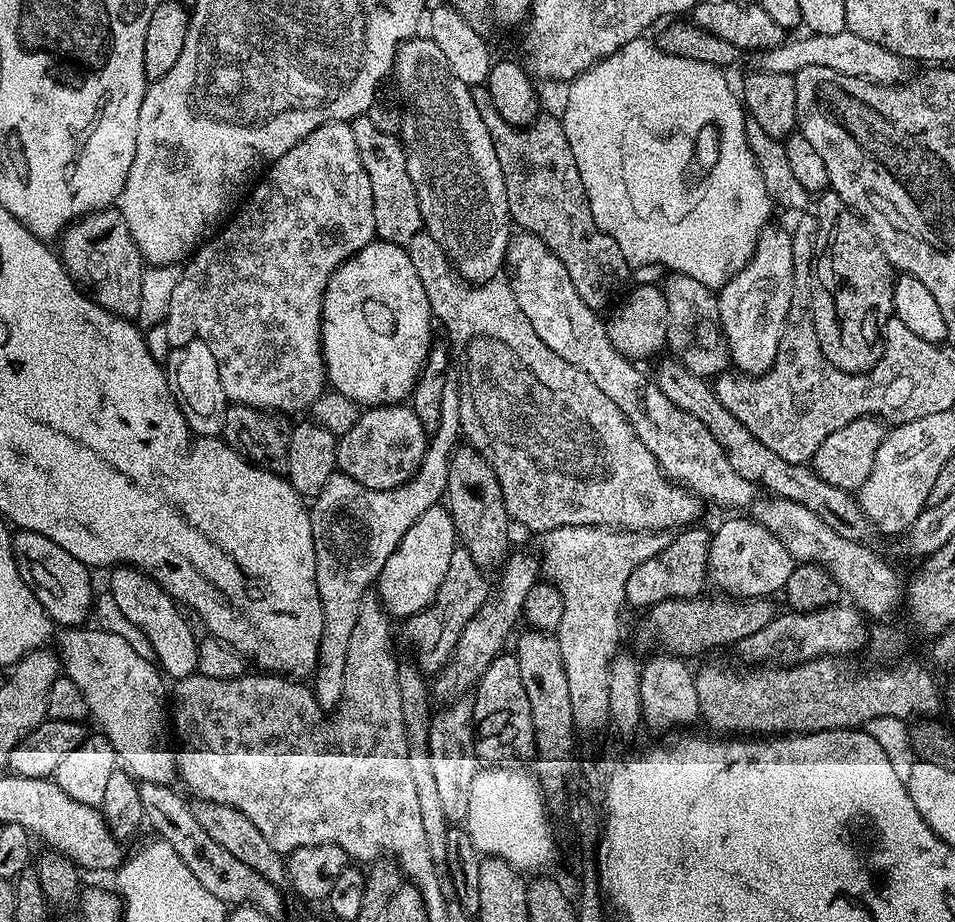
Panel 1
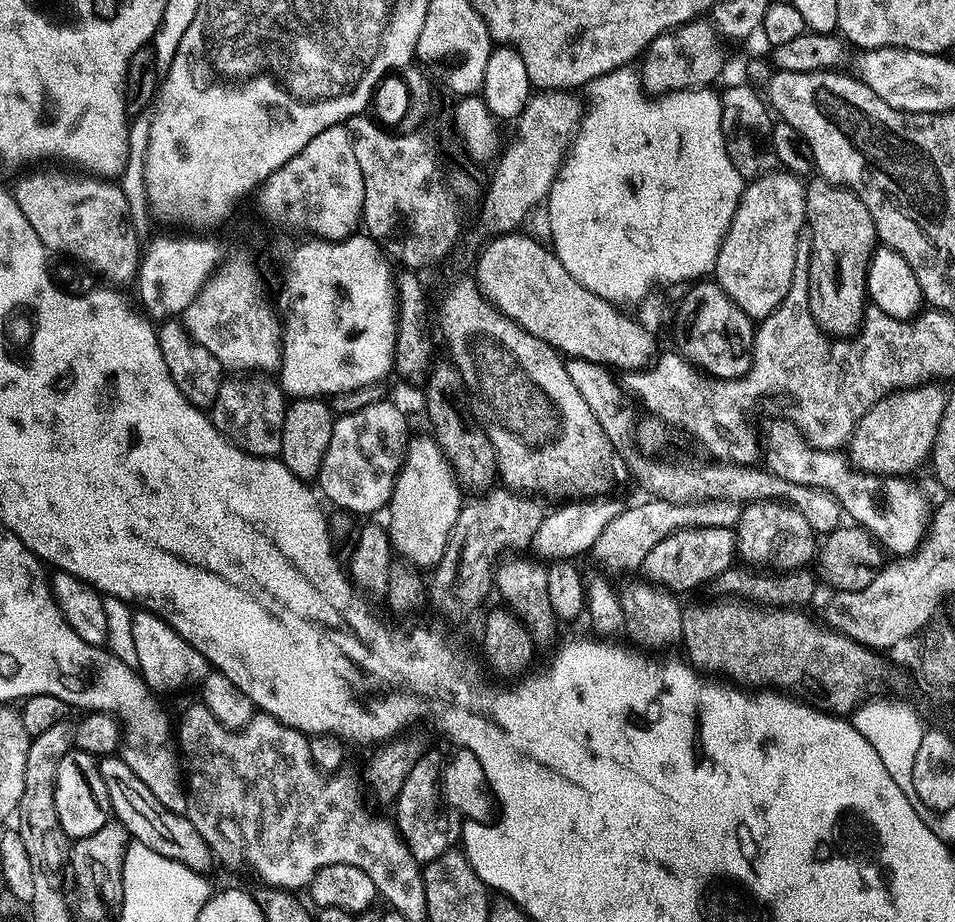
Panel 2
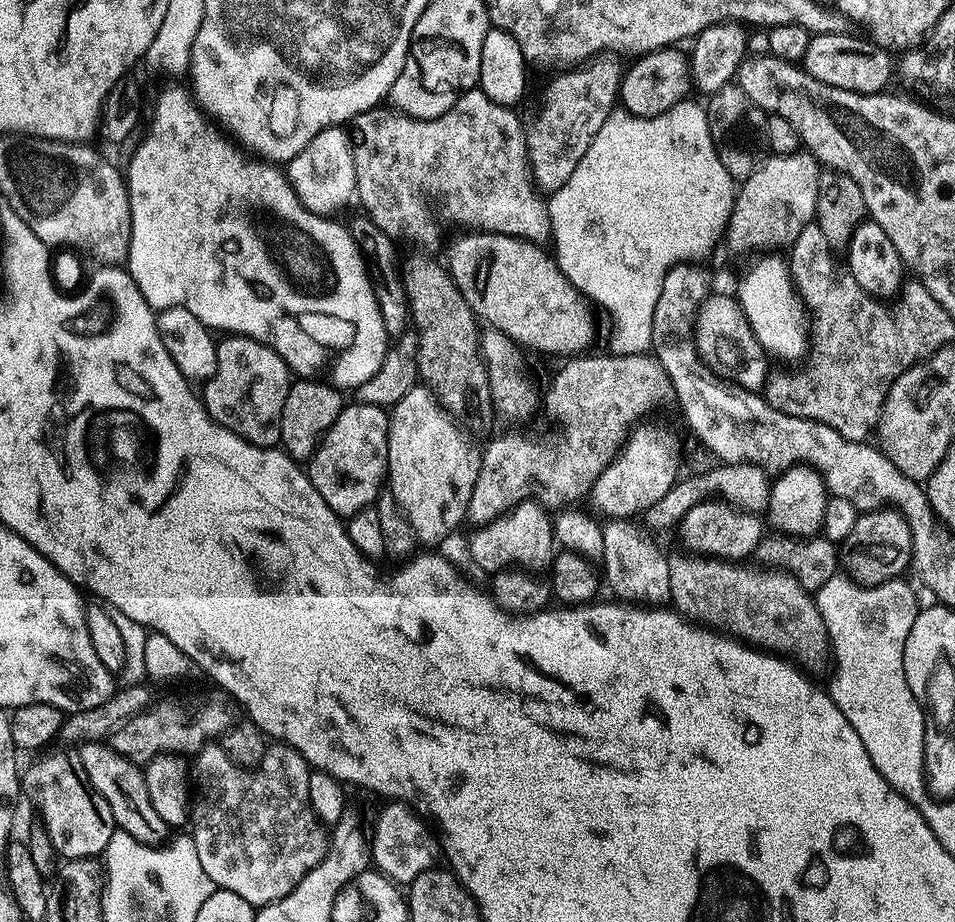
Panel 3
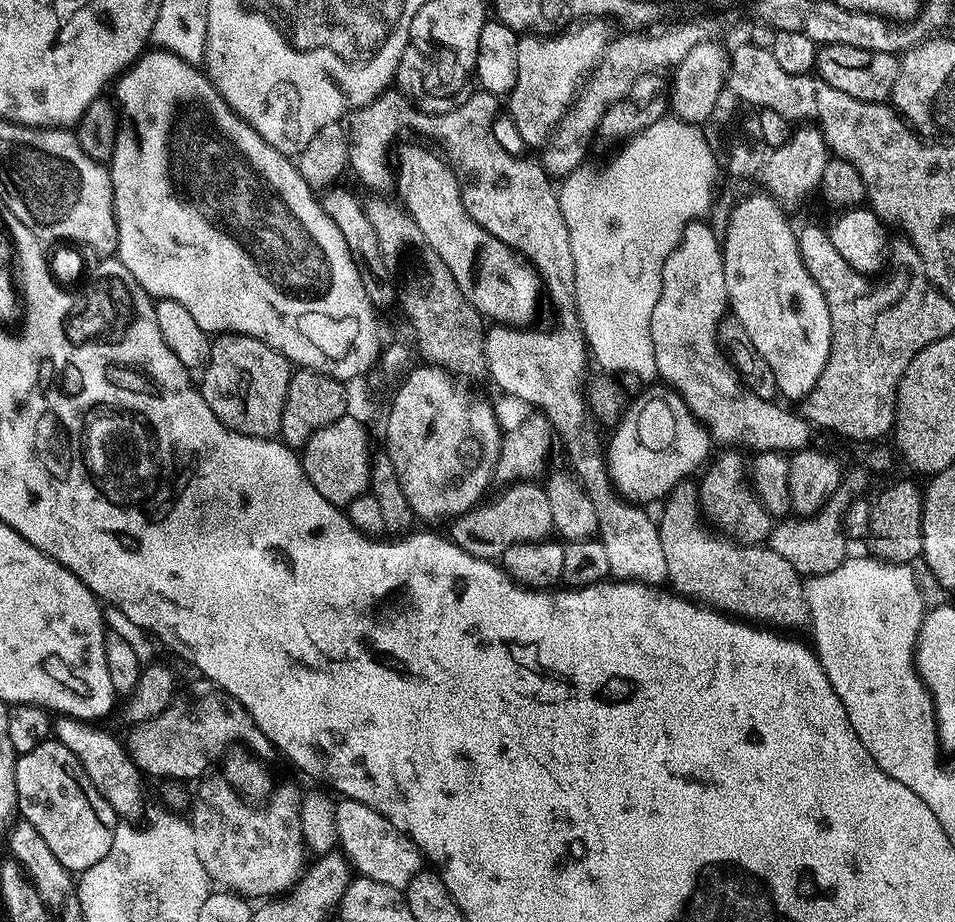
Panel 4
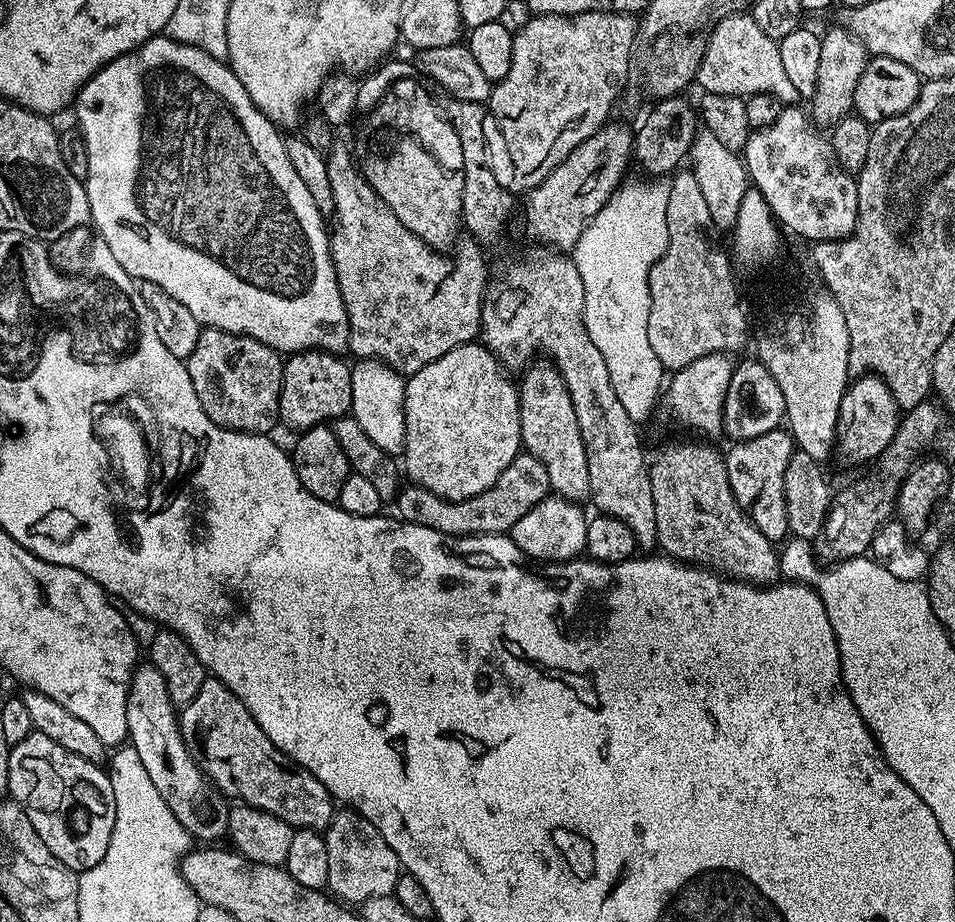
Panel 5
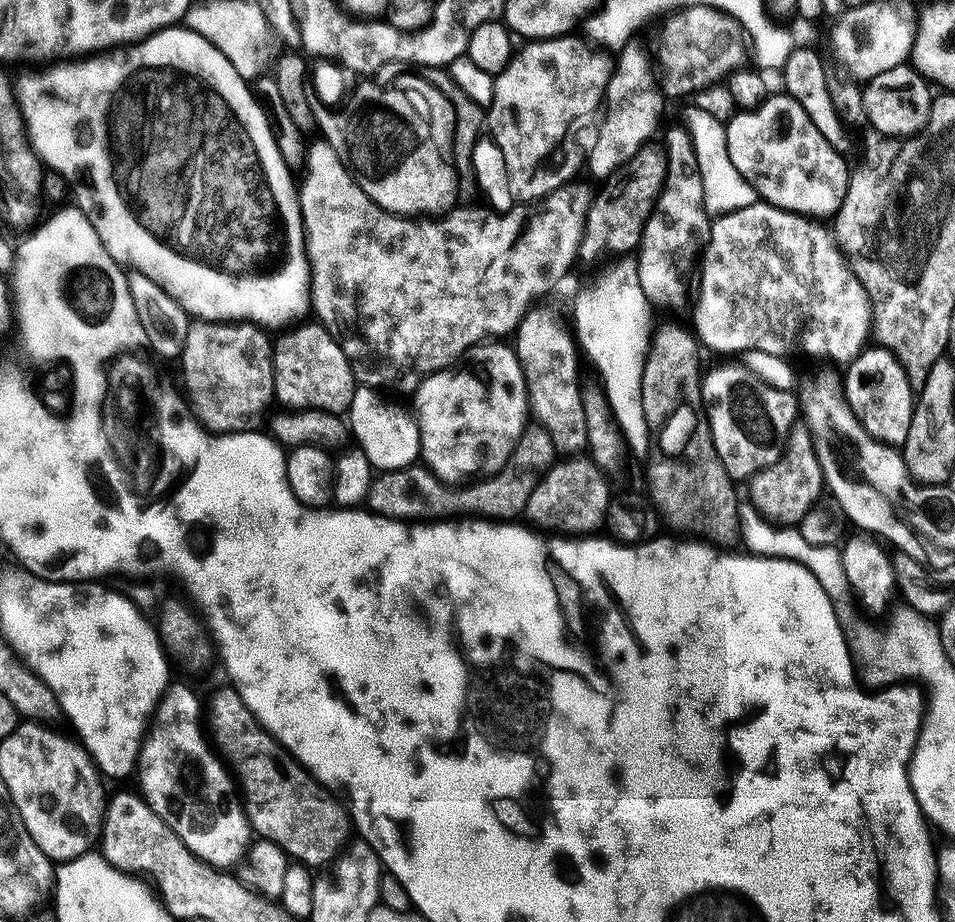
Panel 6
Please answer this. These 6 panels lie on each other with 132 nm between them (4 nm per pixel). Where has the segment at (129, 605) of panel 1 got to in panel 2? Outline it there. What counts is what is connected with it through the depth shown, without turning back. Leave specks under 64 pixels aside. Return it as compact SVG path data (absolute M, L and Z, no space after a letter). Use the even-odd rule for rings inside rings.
M136 610L131 613L132 618L132 646L131 655L136 655L134 659L135 667L138 669L141 678L148 684L149 688L157 694L163 692L180 692L183 688L195 689L206 678L206 674L210 671L210 665L207 658L194 650L194 646L190 646L190 642L186 642L186 638L182 638L182 634L178 634L161 616L155 616L154 613L147 610Z

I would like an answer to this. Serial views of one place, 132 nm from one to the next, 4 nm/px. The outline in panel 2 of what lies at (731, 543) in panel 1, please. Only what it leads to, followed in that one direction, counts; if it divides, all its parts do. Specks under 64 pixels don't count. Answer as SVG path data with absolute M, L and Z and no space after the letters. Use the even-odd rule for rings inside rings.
M762 500L747 505L741 511L734 531L739 559L748 566L767 566L782 572L804 570L811 560L813 563L818 552L818 536L810 523L798 510L779 500Z

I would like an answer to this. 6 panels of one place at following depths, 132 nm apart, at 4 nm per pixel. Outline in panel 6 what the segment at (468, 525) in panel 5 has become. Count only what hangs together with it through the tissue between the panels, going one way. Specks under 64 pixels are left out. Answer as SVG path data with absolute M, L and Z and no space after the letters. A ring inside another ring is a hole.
M528 426L514 446L508 463L494 473L463 486L449 486L426 466L380 472L373 479L366 504L375 515L391 516L394 520L405 522L444 522L449 518L512 522L524 516L524 507L526 502L530 502L530 494L534 494L534 486L538 486L541 476L552 467L557 456L544 428Z

